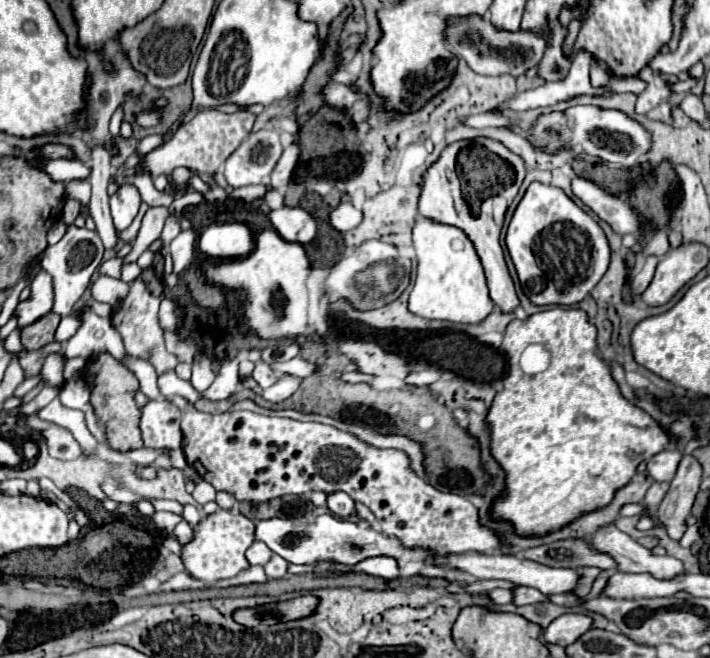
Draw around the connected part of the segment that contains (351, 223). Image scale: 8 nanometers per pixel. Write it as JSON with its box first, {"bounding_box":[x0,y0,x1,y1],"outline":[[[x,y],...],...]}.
{"bounding_box":[330,201,362,233],"outline":[[[340,201],[340,205],[330,211],[330,225],[340,233],[356,229],[360,221],[362,221],[362,211],[356,209],[352,201]]]}

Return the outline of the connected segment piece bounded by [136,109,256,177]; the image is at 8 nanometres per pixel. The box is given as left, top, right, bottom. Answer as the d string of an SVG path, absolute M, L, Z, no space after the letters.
M218 109L200 111L186 125L182 125L172 135L170 141L152 149L150 153L146 153L142 157L142 161L136 165L136 169L140 169L138 173L144 171L150 177L170 175L180 165L190 167L194 171L202 171L202 173L214 173L214 171L220 169L220 165L226 161L226 157L230 157L230 153L244 141L246 133L250 133L250 129L254 125L254 119L256 117L250 111L238 111L234 115L222 113Z

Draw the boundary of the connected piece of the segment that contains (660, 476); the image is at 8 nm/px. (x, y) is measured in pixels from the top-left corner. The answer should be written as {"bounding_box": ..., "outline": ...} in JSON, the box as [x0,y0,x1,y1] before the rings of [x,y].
{"bounding_box":[648,449,682,481],"outline":[[[672,449],[674,455],[668,457],[652,457],[652,463],[648,463],[648,474],[656,481],[670,481],[678,469],[678,463],[682,459],[678,449]]]}

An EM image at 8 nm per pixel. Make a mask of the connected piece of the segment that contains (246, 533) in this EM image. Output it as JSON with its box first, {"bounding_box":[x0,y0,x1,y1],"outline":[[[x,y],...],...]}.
{"bounding_box":[182,509,254,581],"outline":[[[218,509],[216,513],[204,517],[200,525],[194,529],[194,541],[182,547],[182,561],[186,569],[202,581],[228,579],[250,567],[244,553],[252,543],[254,543],[254,521],[240,513]]]}

